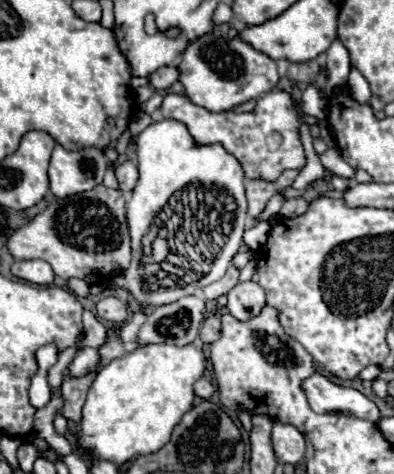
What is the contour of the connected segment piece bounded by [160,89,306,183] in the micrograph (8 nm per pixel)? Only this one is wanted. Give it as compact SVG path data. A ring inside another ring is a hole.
M278 89L270 91L264 97L260 97L256 105L258 109L250 113L234 113L234 111L210 113L204 107L196 107L188 97L170 93L164 97L160 115L164 119L176 119L184 123L190 135L200 145L220 143L228 153L232 153L238 159L246 179L264 179L268 183L274 183L282 171L302 169L306 163L304 149L298 135L300 121L298 121L292 97L284 91L278 91Z

